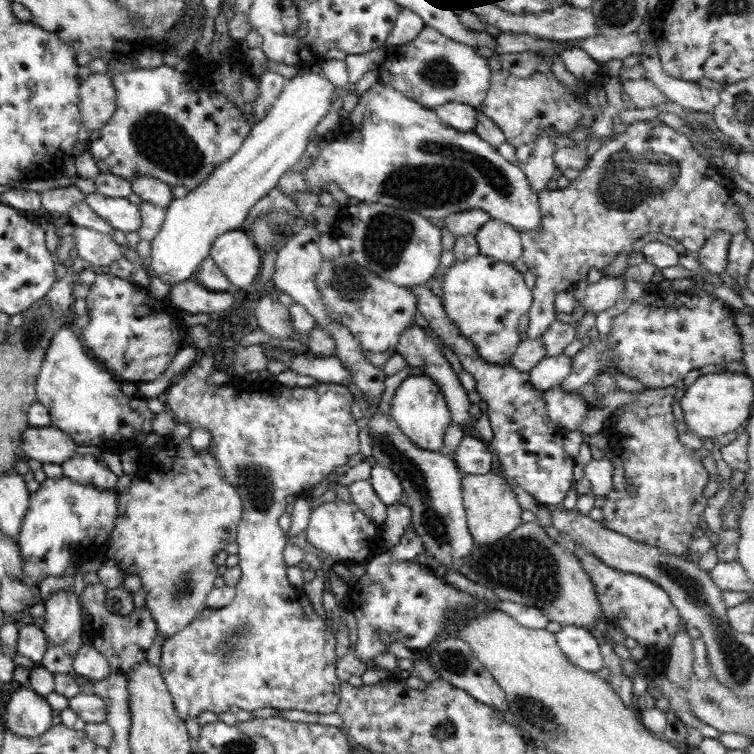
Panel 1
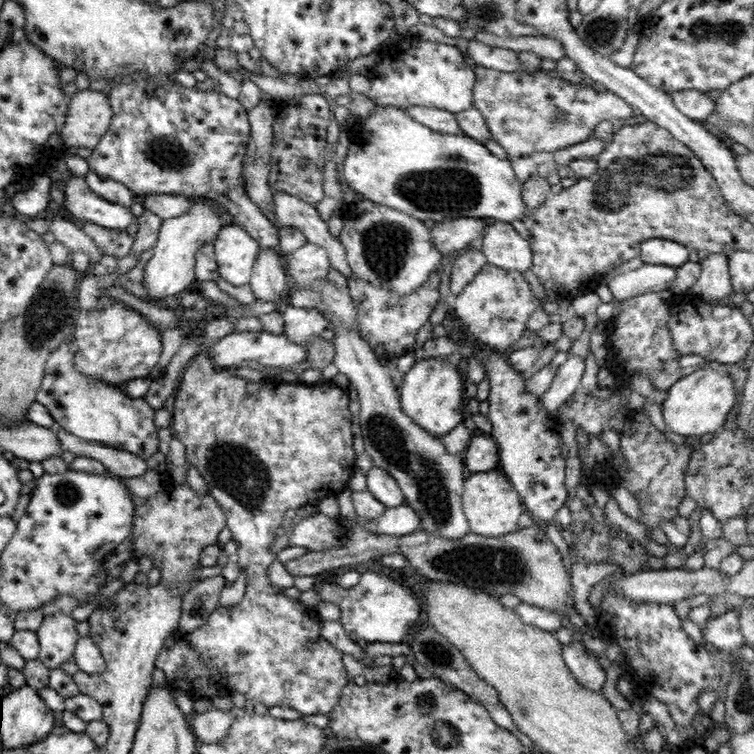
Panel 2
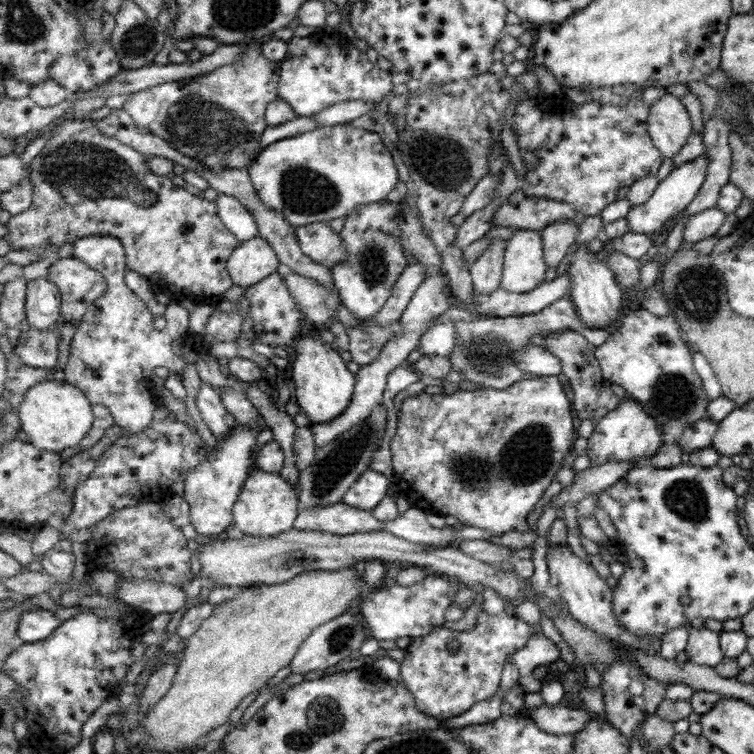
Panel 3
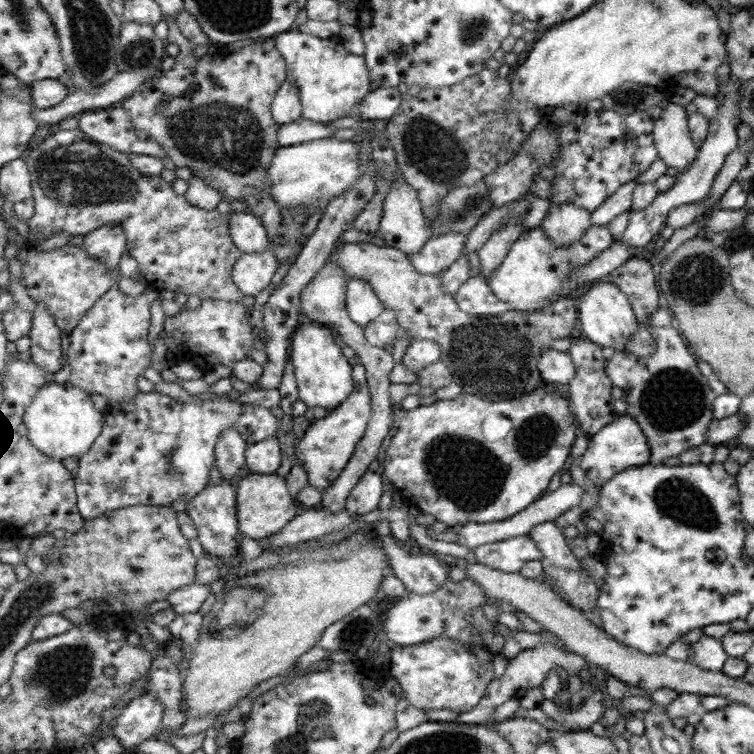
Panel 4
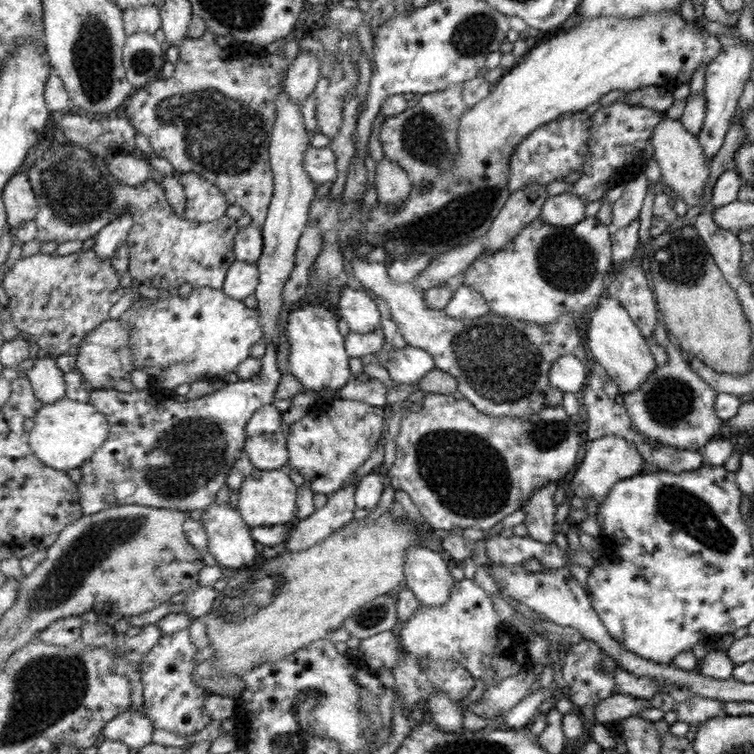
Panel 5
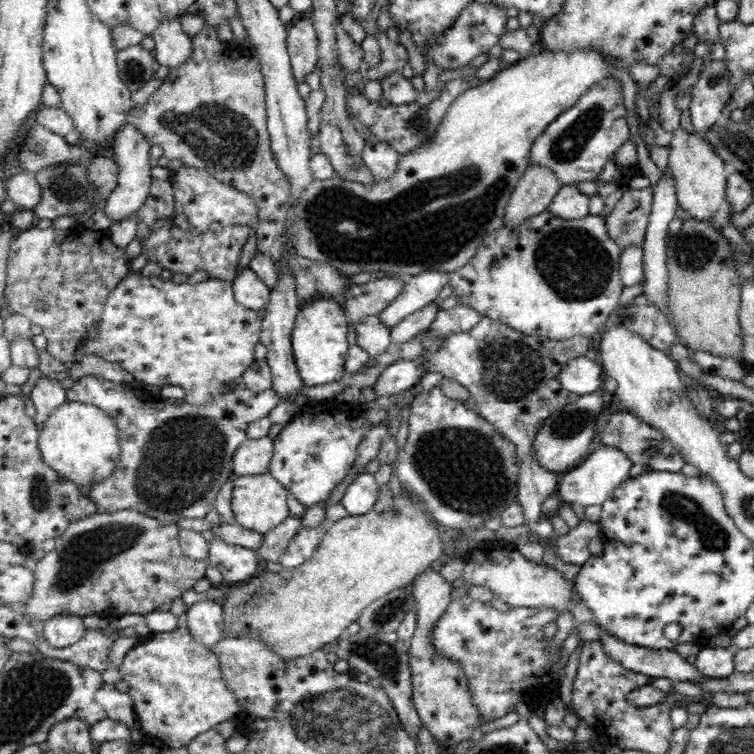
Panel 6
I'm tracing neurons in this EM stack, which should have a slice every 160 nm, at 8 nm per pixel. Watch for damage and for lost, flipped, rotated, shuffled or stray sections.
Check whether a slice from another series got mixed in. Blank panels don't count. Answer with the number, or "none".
none

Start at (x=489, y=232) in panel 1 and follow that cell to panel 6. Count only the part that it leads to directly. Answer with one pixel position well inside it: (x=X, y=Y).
(x=252, y=293)

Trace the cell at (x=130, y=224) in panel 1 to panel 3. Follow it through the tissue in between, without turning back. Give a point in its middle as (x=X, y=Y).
(x=679, y=189)

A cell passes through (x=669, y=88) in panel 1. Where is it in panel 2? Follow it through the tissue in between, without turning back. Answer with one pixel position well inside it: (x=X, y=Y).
(x=695, y=105)

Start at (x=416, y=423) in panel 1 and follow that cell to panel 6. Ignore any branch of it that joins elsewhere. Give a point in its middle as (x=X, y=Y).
(x=321, y=342)

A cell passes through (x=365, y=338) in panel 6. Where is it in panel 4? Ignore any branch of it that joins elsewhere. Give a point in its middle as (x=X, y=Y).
(x=364, y=307)

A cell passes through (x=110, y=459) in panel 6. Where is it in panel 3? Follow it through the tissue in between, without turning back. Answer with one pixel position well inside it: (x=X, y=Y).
(x=57, y=416)

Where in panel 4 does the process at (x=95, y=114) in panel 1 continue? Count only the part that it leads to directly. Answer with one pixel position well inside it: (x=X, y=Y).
(x=676, y=148)

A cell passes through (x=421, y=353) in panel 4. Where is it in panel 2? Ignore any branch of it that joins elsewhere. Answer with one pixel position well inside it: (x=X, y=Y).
(x=301, y=326)

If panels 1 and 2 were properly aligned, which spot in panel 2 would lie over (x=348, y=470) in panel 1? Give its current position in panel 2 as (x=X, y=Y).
(x=345, y=471)

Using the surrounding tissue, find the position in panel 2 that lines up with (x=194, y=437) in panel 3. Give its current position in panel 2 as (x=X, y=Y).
(x=559, y=432)

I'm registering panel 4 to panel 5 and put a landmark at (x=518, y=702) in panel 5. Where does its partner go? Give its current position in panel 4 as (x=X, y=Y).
(x=516, y=696)

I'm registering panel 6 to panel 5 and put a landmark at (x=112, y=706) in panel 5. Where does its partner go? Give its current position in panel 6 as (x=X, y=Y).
(x=110, y=705)

